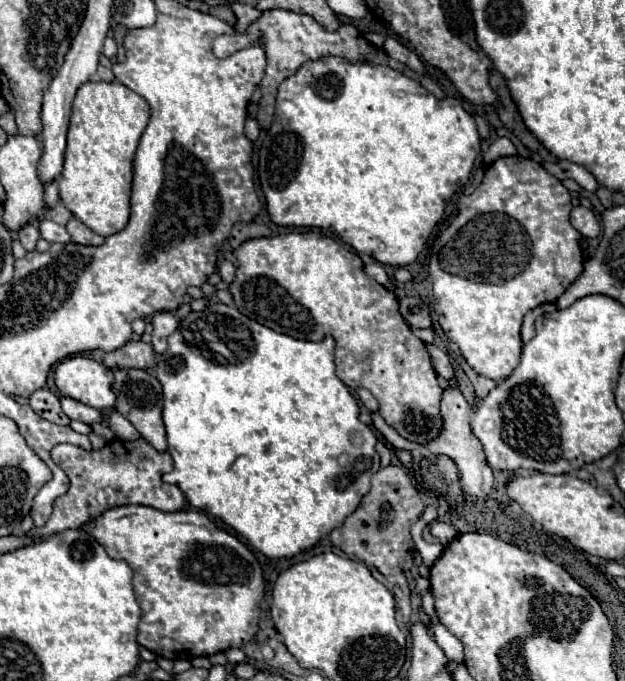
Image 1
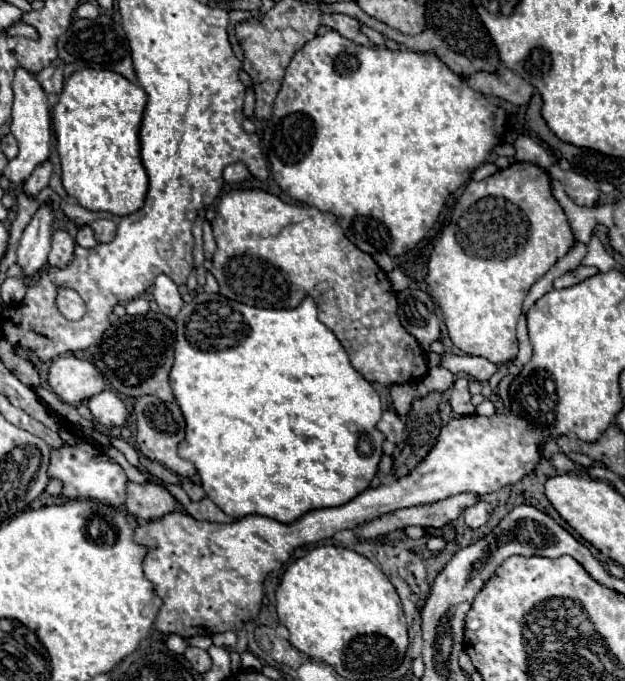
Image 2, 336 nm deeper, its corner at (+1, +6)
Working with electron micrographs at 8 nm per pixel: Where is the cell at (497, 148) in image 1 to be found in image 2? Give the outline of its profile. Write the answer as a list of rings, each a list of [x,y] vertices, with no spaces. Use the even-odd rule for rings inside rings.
[[[519,136],[513,142],[513,146],[515,146],[515,160],[519,160],[519,162],[533,162],[533,164],[549,170],[551,158],[549,158],[547,150],[541,144],[533,142],[529,136]]]

